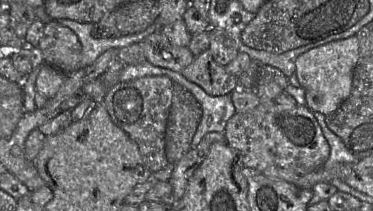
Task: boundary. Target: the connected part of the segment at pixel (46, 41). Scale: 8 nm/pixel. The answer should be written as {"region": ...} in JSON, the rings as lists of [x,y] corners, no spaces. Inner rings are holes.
{"region":[[[55,20],[45,24],[38,44],[44,64],[51,65],[65,74],[80,69],[82,47],[78,36],[70,28]]]}

